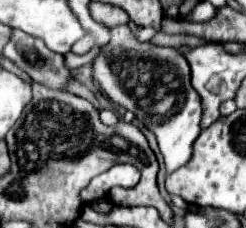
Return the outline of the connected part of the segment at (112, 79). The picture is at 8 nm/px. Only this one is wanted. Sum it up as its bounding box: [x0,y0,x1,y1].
[93,25,201,175]

